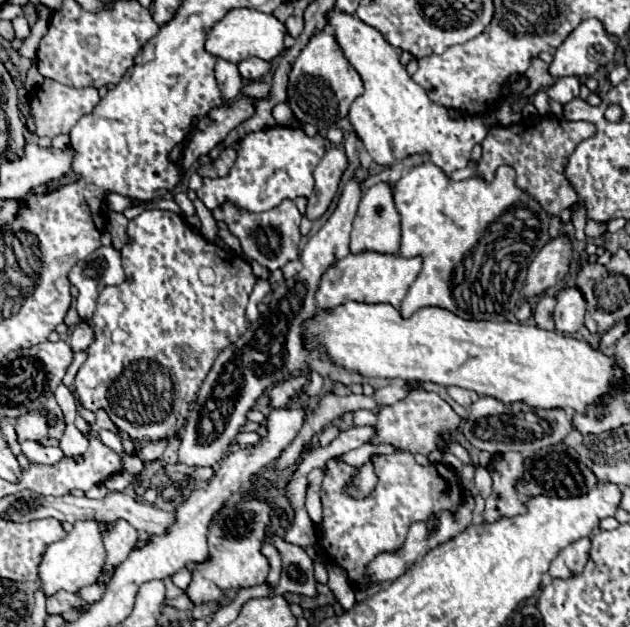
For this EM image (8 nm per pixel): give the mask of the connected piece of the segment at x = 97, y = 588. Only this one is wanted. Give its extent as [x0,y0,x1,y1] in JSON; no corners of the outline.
[77,571,113,605]

